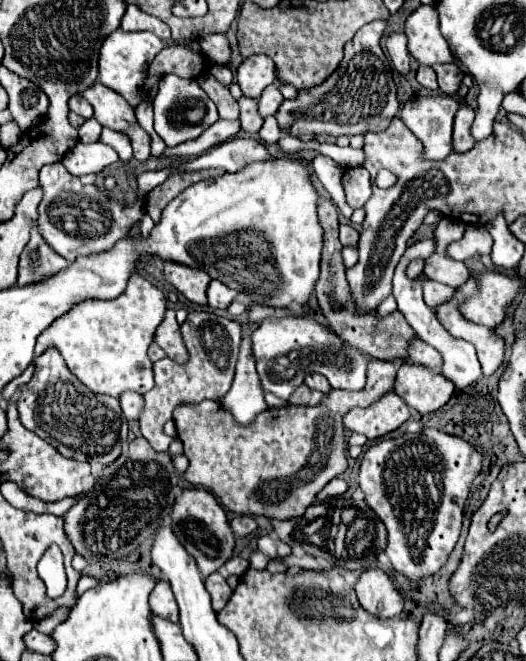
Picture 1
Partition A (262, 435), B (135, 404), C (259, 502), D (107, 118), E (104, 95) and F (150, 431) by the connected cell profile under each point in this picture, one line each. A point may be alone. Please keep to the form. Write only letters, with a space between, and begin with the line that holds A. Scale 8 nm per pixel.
A C
B
D E
F

